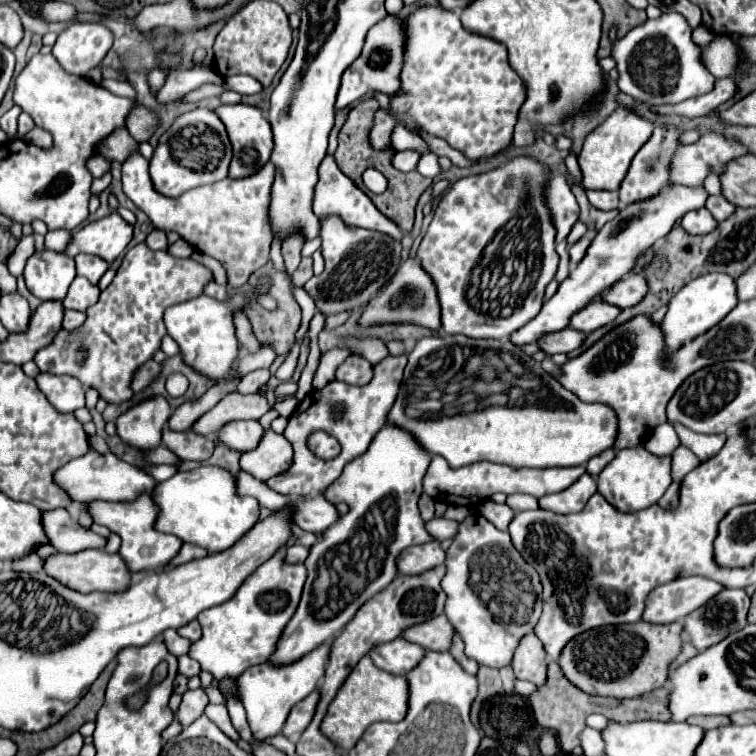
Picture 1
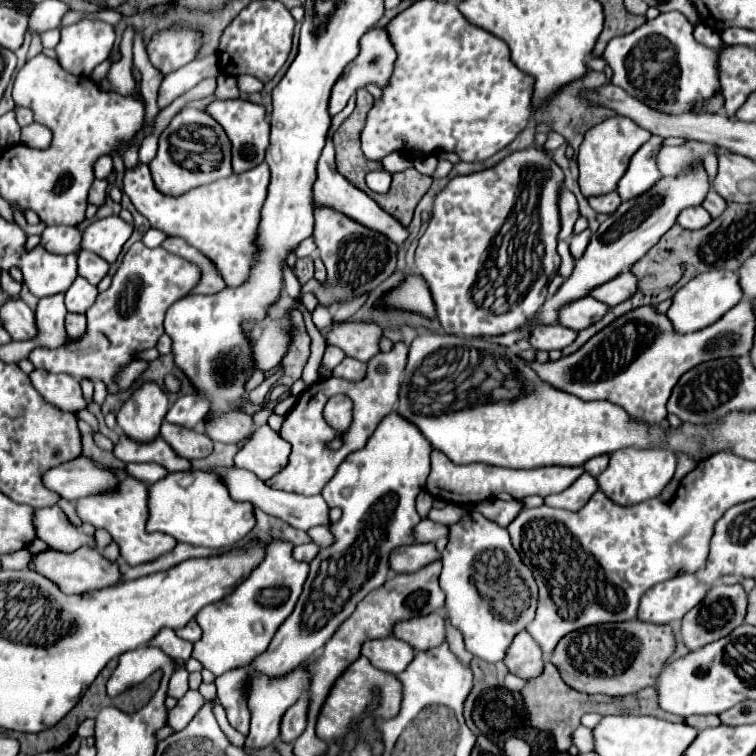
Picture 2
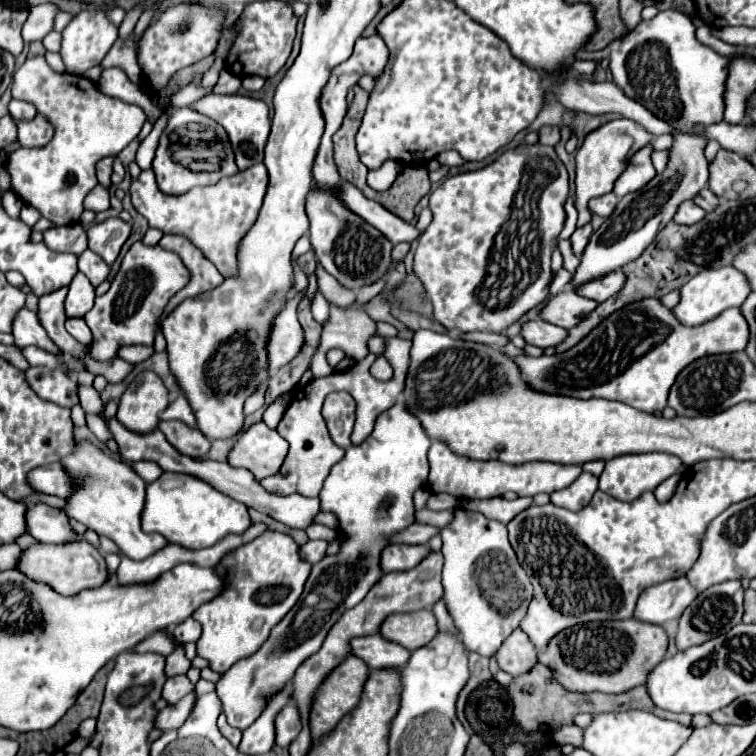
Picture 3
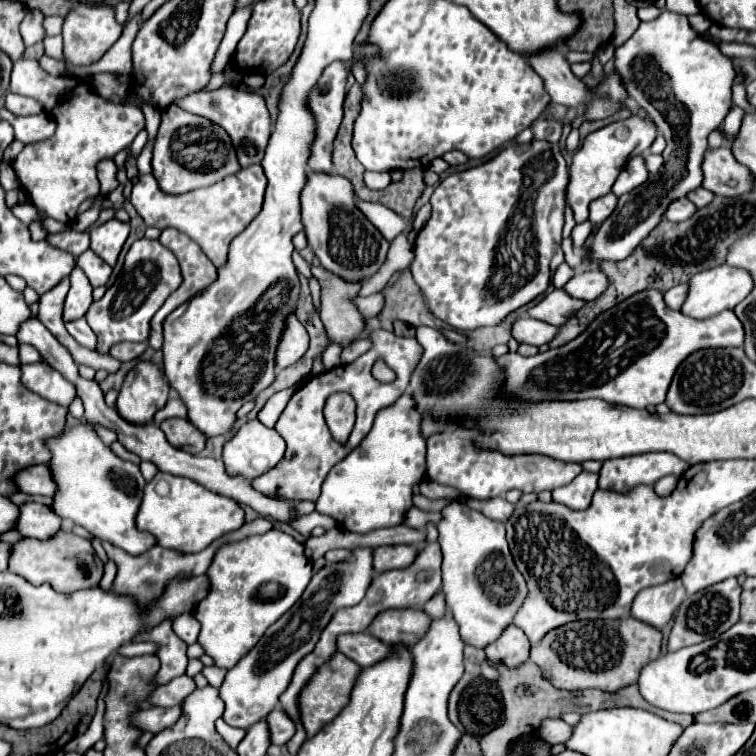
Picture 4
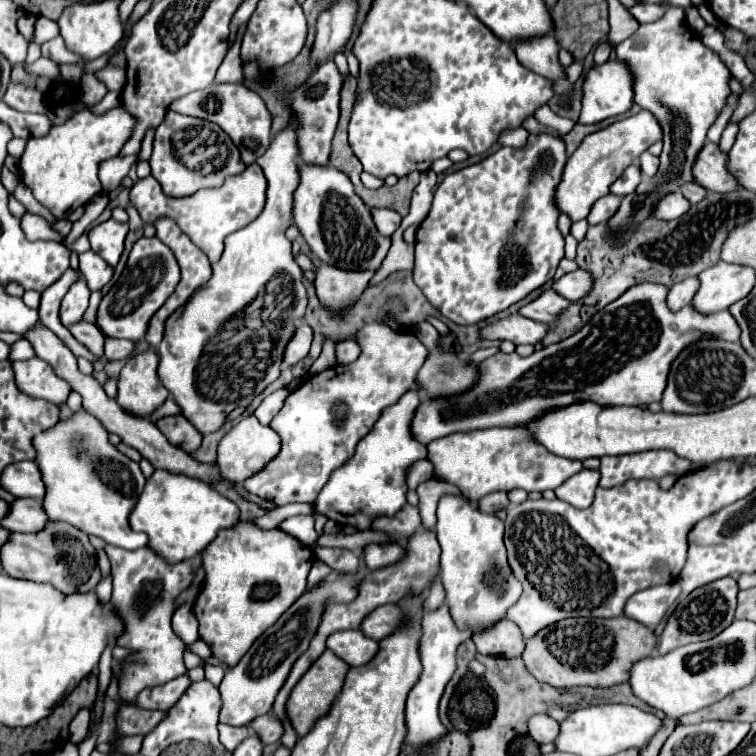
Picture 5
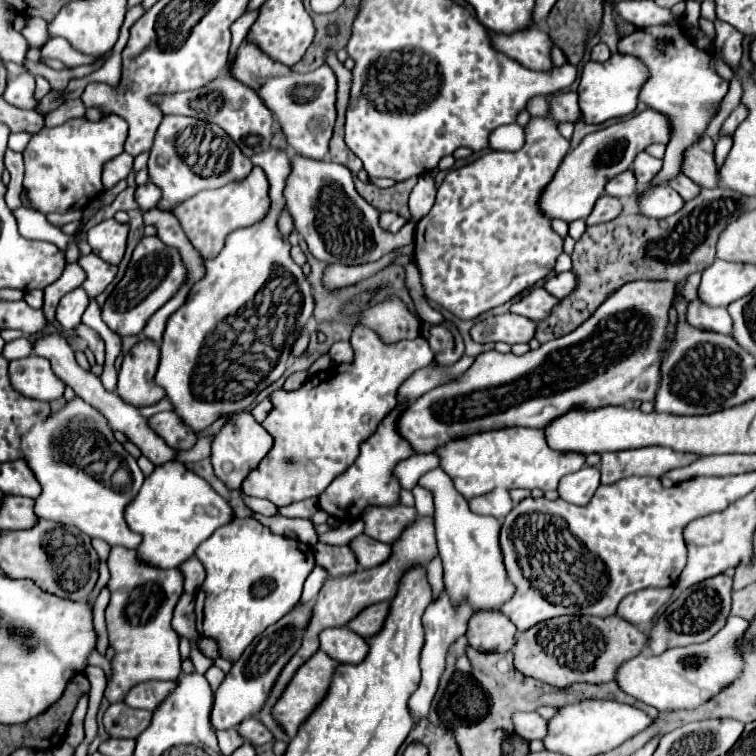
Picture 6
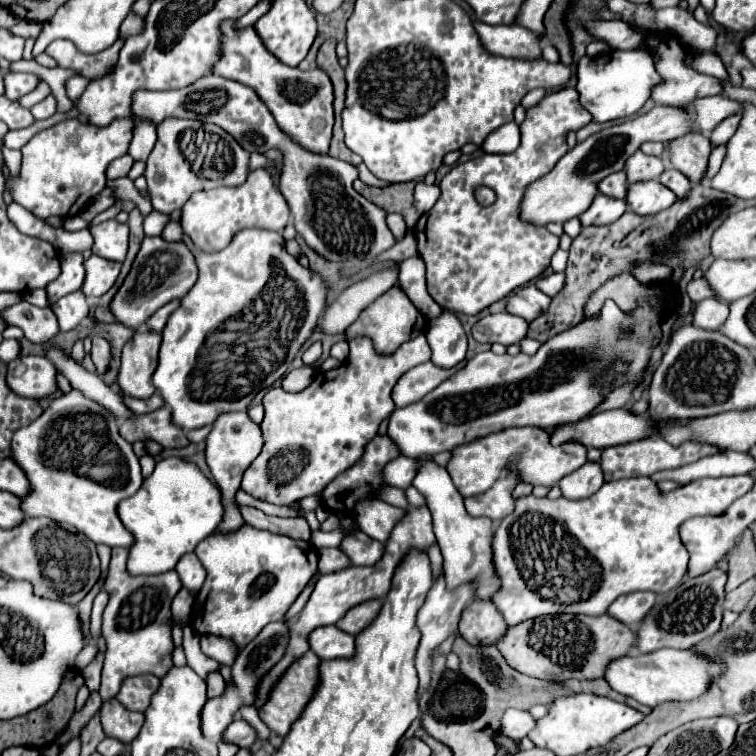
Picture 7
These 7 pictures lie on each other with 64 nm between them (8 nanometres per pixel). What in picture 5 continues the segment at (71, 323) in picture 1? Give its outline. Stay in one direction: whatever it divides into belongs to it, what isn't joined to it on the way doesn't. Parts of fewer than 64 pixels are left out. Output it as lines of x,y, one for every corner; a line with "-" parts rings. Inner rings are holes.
80,320
80,322
72,324
72,326
68,326
68,330
92,354
96,354
96,356
104,354
104,336
102,336
102,332
98,332
98,328
94,324
90,324
86,320

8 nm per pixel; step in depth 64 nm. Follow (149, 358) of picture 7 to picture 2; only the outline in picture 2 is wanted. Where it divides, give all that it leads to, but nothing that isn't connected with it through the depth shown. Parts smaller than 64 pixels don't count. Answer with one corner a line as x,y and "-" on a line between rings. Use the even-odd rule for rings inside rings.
154,382
144,384
118,410
118,428
130,440
152,442
160,434
160,424
168,412
168,398

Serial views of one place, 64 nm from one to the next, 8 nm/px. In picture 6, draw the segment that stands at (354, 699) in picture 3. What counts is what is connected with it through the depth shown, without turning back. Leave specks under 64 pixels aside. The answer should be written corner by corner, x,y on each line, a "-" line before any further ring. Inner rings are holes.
316,652
292,678
292,682
288,684
288,688
284,690
282,698
278,700
278,704
274,706
274,716
278,718
278,722
284,726
286,734
290,738
294,738
300,730
300,726
304,724
304,720
308,720
308,716
314,712
314,708
324,700
324,696
328,694
332,676
336,674
336,666
340,666
338,660
330,660
330,656
324,656
324,652

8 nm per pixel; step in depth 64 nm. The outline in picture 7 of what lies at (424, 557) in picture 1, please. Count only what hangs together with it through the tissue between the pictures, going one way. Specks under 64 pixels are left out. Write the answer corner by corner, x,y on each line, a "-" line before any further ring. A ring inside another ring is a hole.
362,530
346,534
340,548
348,554
348,558
352,560
354,566
376,564
380,560
380,556
384,554
384,544
366,536

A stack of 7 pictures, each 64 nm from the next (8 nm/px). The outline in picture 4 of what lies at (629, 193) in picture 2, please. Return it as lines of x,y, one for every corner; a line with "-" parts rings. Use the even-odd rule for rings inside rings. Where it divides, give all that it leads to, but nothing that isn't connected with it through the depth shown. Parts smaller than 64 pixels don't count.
640,154
640,156
634,156
634,158
626,164
624,172
620,172
616,184
612,186
612,192
614,192
616,196
628,194
628,192
632,192
634,188
638,188
640,184
644,184
644,180
648,180
648,176
650,176
650,172
648,172
648,168
644,166
644,156
642,156
642,154

